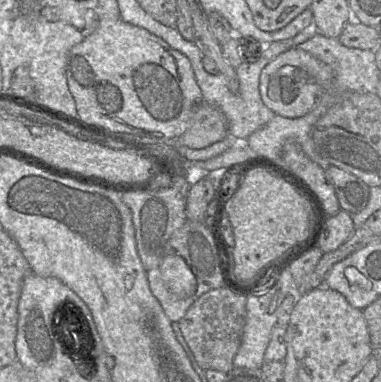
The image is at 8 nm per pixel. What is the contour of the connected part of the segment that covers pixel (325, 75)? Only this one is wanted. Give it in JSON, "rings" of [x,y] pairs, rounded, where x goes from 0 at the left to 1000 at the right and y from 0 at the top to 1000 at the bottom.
{"rings":[[[787,128],[756,134],[709,154],[682,194],[682,249],[693,272],[724,301],[780,309],[819,288],[832,259],[874,233],[877,183],[853,162]]]}

